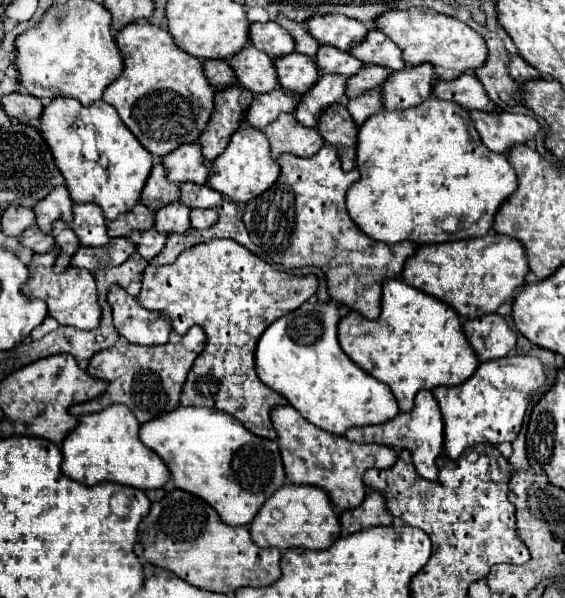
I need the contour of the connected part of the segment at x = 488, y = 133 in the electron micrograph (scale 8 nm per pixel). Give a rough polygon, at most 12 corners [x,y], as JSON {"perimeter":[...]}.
{"perimeter":[[469,112],[481,142],[499,154],[529,142],[539,124],[511,112]]}

